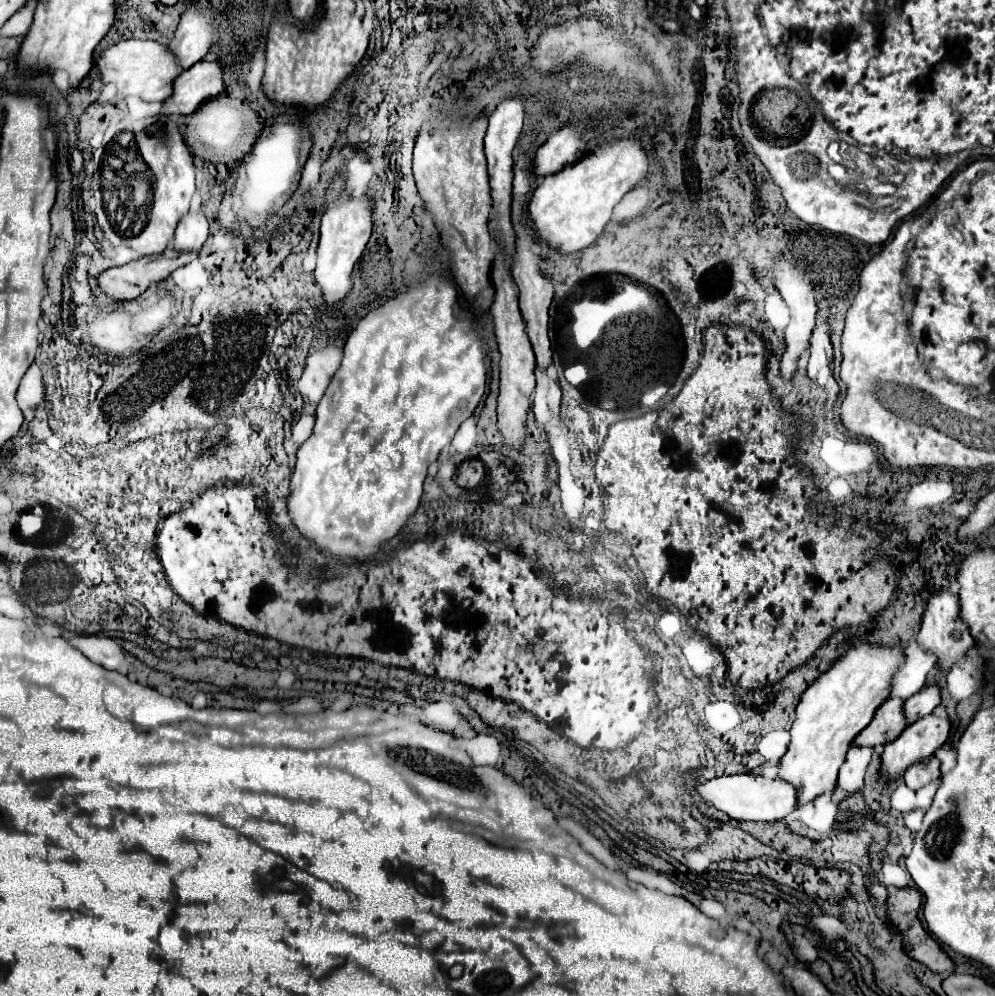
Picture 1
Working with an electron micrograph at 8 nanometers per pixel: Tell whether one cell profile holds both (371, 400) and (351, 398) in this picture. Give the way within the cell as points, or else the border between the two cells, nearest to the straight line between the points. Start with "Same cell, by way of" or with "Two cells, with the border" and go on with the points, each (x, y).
Same cell, by way of (365, 402)

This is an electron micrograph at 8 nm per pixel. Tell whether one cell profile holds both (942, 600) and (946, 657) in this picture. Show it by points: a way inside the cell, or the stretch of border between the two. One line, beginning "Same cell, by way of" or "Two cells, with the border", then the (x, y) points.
Same cell, by way of (949, 613), (937, 640)

